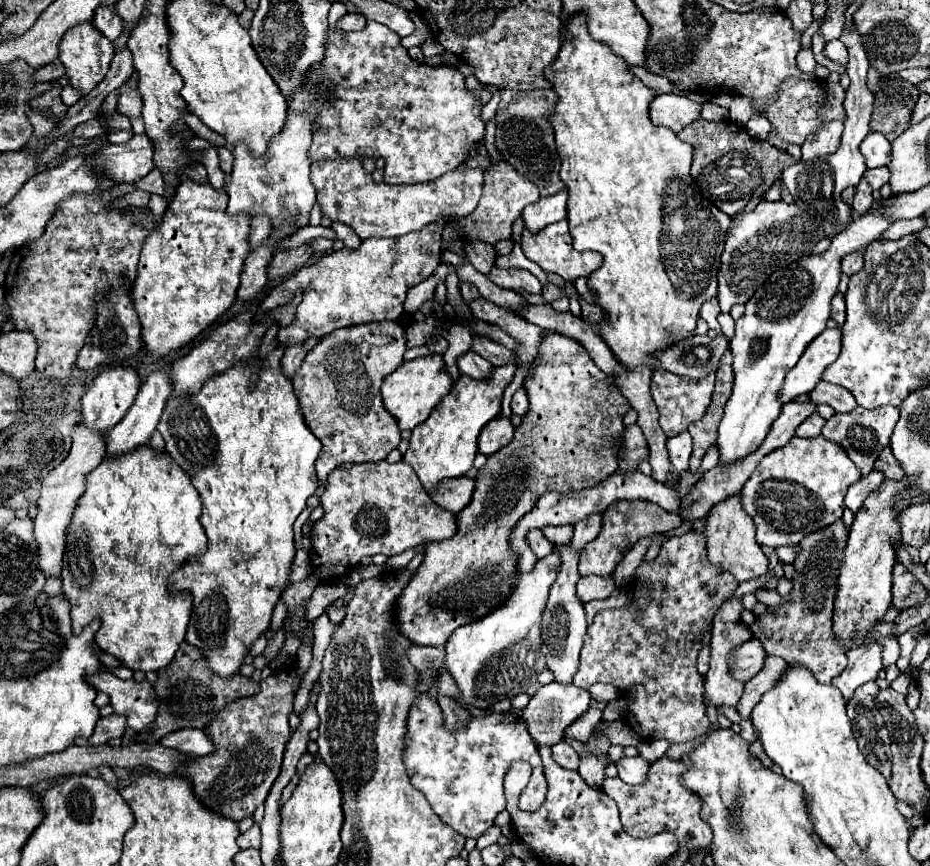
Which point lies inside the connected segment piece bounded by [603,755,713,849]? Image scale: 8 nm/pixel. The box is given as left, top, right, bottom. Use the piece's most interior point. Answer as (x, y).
(662, 803)

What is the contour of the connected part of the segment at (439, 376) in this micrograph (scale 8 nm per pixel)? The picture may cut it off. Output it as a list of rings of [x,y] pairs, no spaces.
[[[427,355],[427,357],[417,357],[413,361],[405,361],[391,375],[387,375],[381,385],[381,395],[385,409],[399,421],[399,427],[413,429],[431,415],[433,407],[441,401],[441,397],[445,397],[451,391],[451,385],[453,379],[447,373],[443,355]]]

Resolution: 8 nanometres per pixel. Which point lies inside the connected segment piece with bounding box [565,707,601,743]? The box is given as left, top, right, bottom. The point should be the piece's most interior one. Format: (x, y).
(582, 729)

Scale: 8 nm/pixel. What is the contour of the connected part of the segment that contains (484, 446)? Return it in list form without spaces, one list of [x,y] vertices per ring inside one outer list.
[[[497,417],[493,419],[479,435],[479,453],[483,455],[491,455],[495,451],[499,451],[503,445],[507,445],[513,437],[513,425],[507,417]]]

